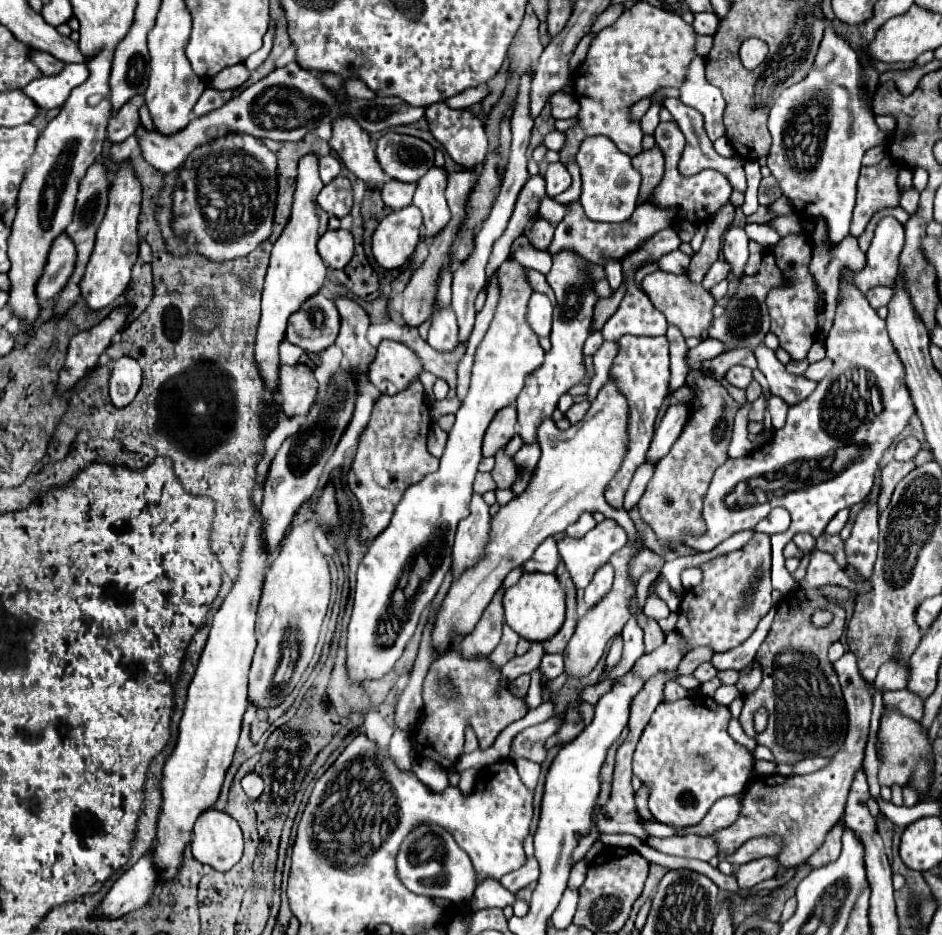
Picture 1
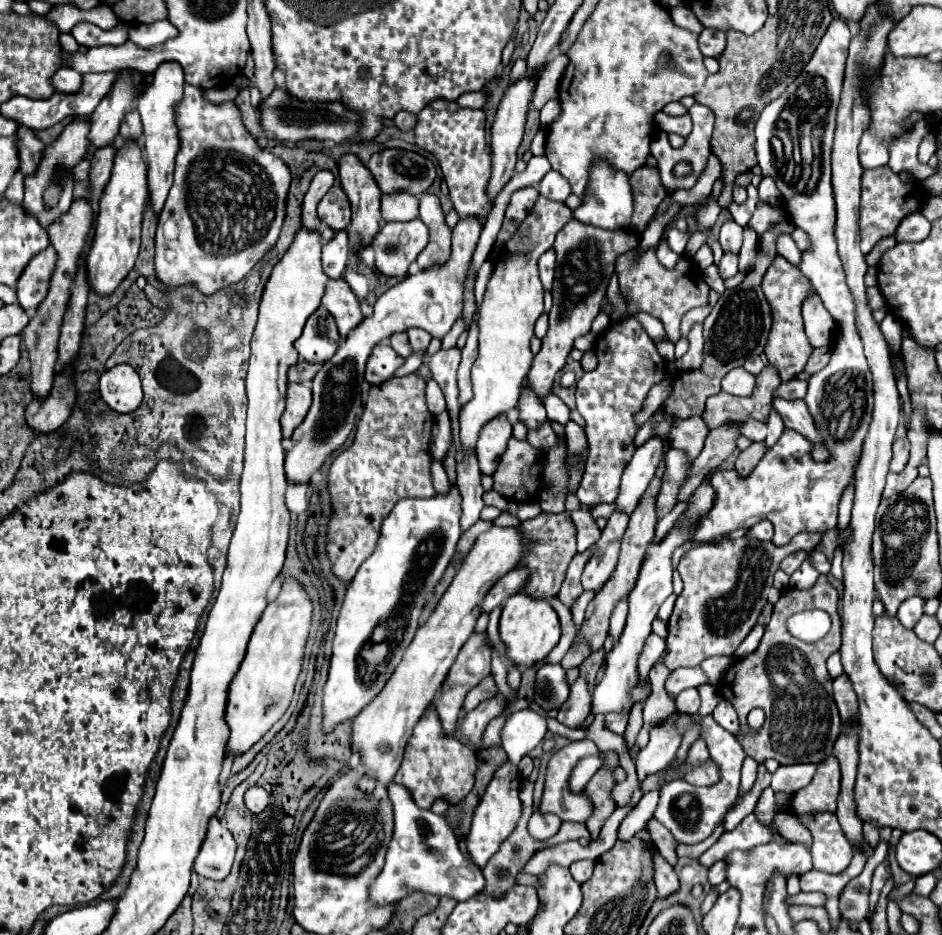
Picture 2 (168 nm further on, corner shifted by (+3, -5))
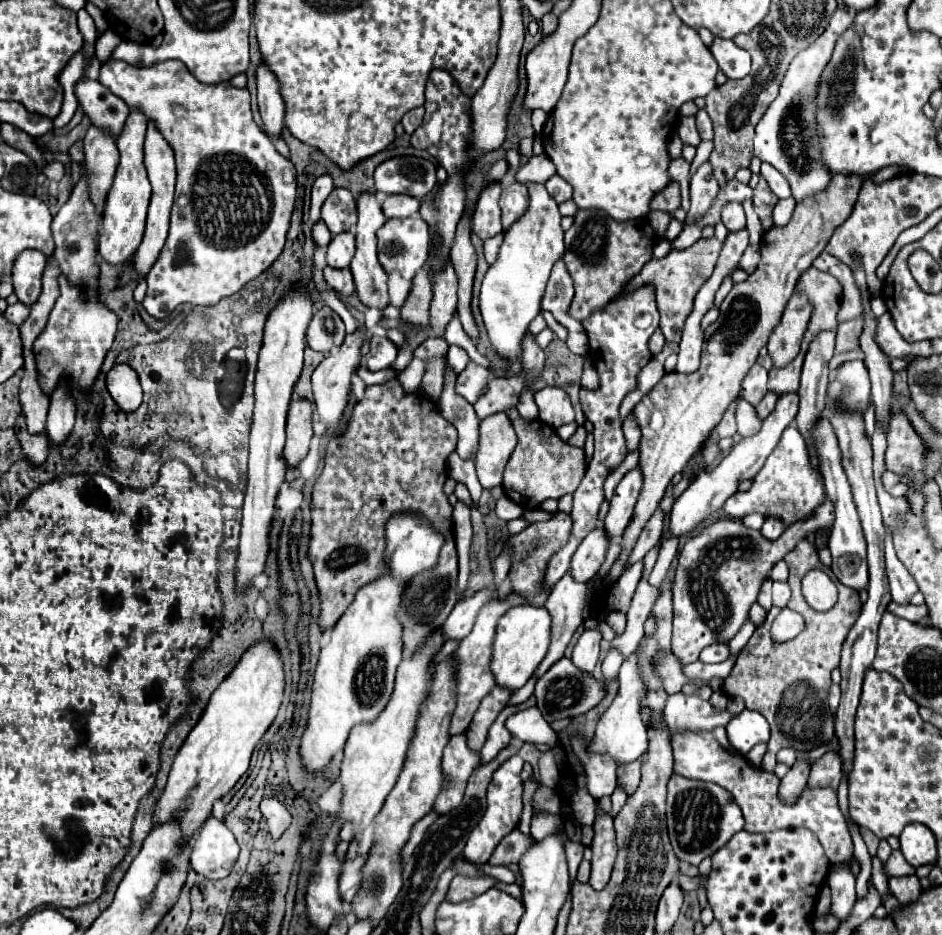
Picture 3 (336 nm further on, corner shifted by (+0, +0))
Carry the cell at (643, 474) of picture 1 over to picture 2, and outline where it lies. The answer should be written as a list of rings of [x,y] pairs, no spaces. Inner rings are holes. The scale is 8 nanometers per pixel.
[[[614,511],[614,515],[608,519],[606,527],[602,529],[600,539],[590,547],[592,555],[584,567],[582,573],[582,587],[598,591],[608,577],[612,575],[616,561],[618,561],[618,551],[620,551],[620,541],[628,525],[628,515]]]

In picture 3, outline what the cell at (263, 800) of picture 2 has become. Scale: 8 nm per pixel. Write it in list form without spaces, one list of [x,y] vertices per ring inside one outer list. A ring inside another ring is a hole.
[[[265,796],[261,800],[261,814],[265,816],[267,824],[269,824],[269,830],[271,830],[271,836],[273,838],[279,838],[281,832],[289,826],[291,822],[291,814],[289,810],[277,800],[277,798],[269,798]]]

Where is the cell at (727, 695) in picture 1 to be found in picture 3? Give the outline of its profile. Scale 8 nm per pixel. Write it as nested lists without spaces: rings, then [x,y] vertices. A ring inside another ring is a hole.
[[[743,710],[735,714],[727,726],[727,738],[735,750],[741,754],[747,754],[755,744],[767,742],[769,740],[769,724],[767,720],[753,712],[753,710]]]

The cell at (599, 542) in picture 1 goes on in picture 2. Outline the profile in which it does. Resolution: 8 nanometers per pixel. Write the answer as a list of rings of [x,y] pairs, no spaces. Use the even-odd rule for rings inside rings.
[[[590,551],[576,555],[576,557],[572,559],[572,563],[568,565],[566,579],[564,579],[562,589],[560,589],[560,593],[558,593],[558,599],[560,599],[568,609],[572,609],[574,601],[576,601],[576,599],[582,595],[582,591],[584,591],[584,589],[582,589],[582,583],[580,583],[580,573],[582,573],[582,569],[584,569],[584,565],[586,565],[588,559],[590,559]]]

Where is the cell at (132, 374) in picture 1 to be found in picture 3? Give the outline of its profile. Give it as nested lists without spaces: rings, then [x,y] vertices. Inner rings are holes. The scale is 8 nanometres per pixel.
[[[115,364],[107,372],[107,390],[123,412],[133,412],[141,404],[139,378],[129,364]]]

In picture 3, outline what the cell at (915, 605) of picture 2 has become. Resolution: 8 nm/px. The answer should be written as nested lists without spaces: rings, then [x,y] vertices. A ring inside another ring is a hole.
[[[889,532],[885,534],[885,562],[887,562],[887,578],[891,584],[893,602],[909,604],[911,596],[917,592],[917,586],[915,586],[915,580],[911,580],[911,574],[895,556],[895,548],[893,548]]]

